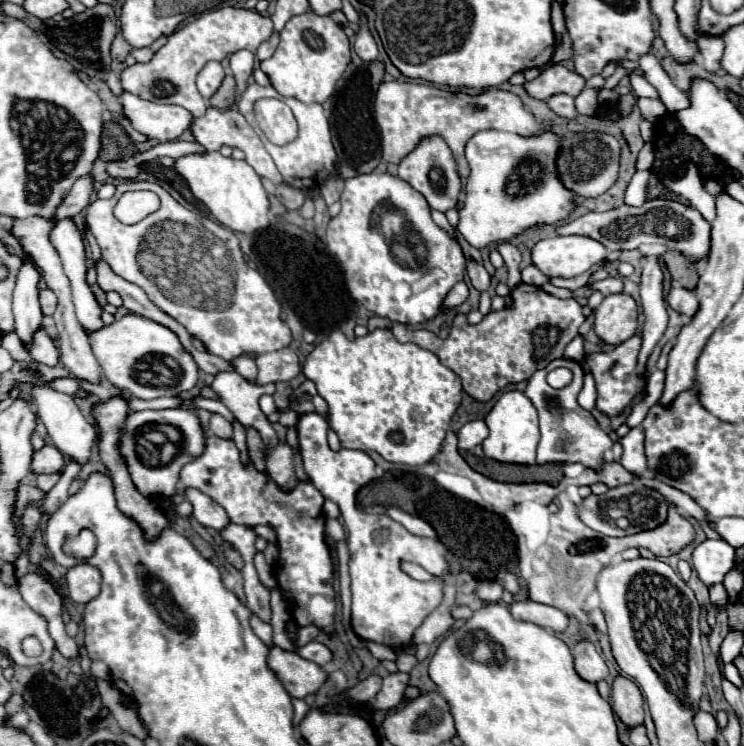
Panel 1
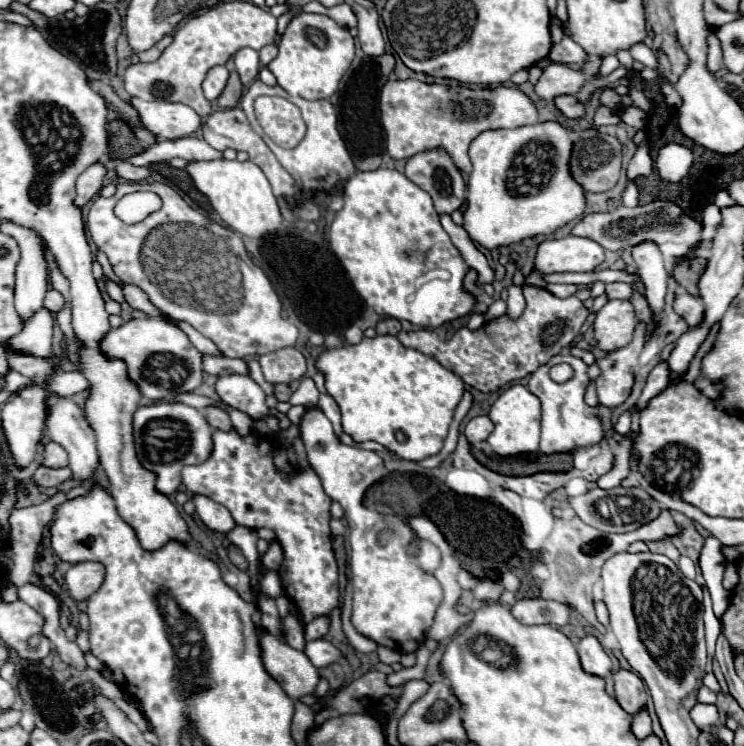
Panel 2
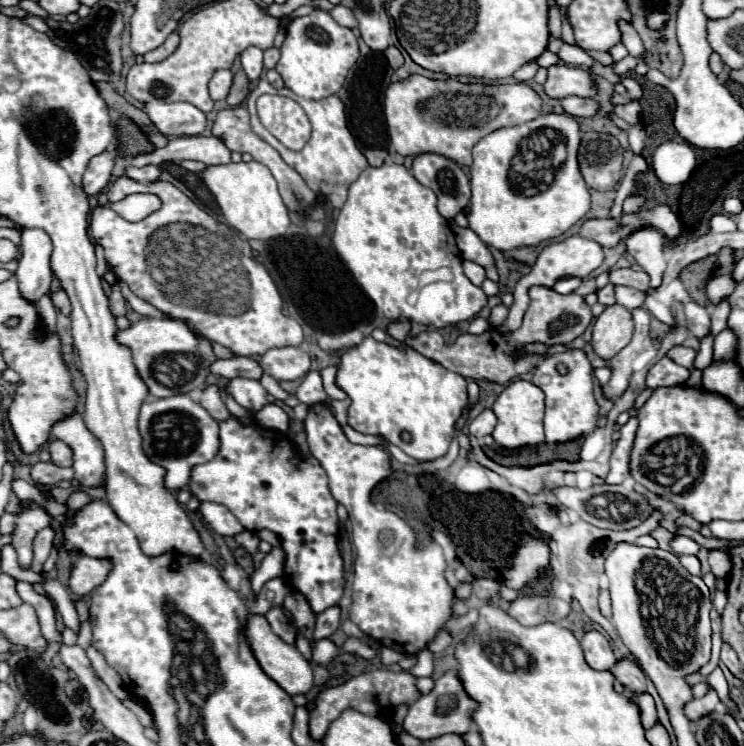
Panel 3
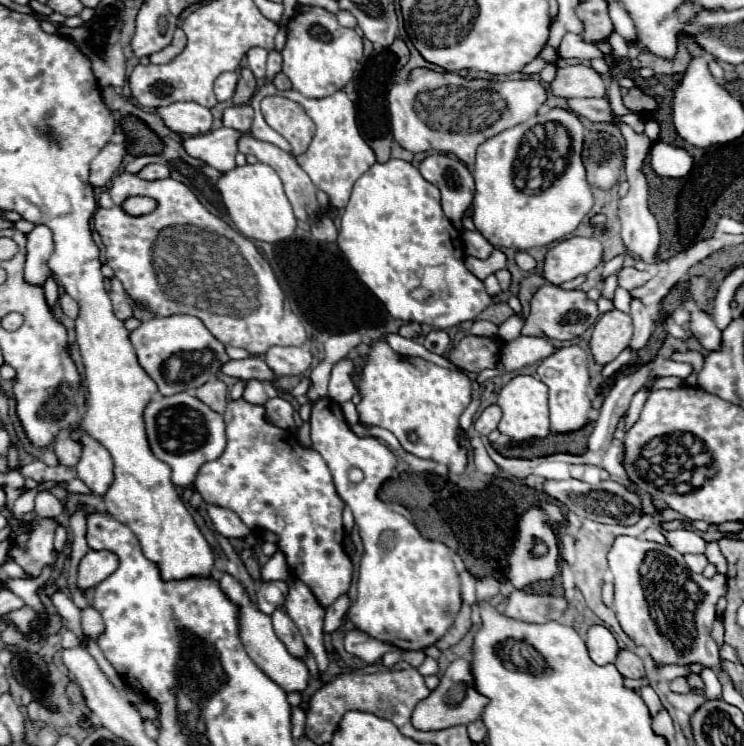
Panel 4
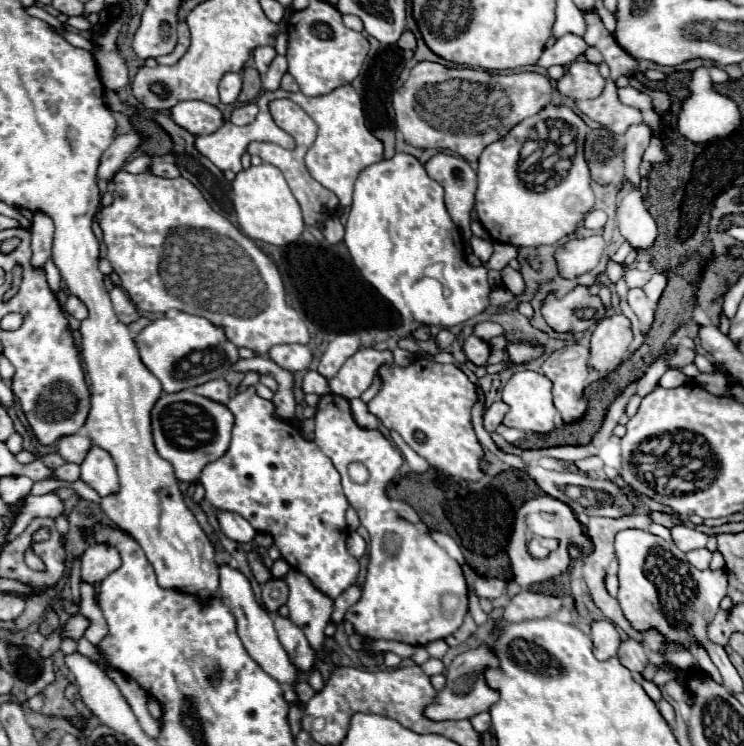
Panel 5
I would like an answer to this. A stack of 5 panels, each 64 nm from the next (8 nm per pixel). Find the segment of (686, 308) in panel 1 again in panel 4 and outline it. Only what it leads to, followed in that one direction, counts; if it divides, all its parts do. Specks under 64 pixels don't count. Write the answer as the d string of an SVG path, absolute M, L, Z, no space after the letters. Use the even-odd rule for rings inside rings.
M702 310L690 312L690 332L706 350L718 350L720 348L722 332L716 328L710 314L704 314Z

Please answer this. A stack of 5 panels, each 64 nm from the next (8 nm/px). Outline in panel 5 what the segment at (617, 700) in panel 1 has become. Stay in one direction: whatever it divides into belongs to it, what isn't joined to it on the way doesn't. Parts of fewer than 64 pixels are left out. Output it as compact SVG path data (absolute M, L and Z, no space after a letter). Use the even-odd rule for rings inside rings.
M628 638L618 648L618 660L630 672L642 672L644 666L646 666L646 654L644 654L642 644L638 644L638 642L634 642L634 640Z

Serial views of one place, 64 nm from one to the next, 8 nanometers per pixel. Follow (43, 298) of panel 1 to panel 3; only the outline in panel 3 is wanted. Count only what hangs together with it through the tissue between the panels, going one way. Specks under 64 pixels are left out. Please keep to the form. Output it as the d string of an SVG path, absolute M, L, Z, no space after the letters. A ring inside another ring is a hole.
M52 290L50 292L50 302L54 304L56 310L60 310L64 316L70 316L70 300L64 294L64 290Z

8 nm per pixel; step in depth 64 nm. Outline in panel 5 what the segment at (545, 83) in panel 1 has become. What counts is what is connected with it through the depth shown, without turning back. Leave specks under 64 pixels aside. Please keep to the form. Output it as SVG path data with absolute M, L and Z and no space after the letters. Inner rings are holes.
M576 60L572 62L564 76L556 80L556 88L562 96L582 100L582 98L596 98L602 94L606 80L600 76L598 68L590 62Z

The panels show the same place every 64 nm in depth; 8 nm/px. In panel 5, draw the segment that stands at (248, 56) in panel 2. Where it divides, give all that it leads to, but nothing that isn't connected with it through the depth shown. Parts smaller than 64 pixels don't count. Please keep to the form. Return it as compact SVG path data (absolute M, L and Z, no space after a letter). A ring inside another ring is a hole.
M262 46L262 48L254 48L252 58L254 58L254 68L260 72L260 76L266 74L268 64L272 62L272 58L276 56L276 50L272 46Z

